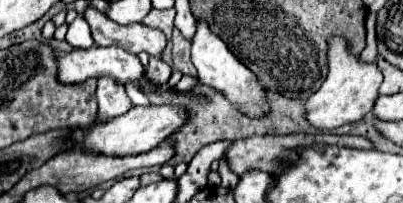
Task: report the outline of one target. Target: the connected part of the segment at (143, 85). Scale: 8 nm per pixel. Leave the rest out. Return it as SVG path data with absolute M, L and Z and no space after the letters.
M93 45L89 49L75 49L75 51L59 57L59 79L61 79L61 83L83 83L89 77L95 77L95 79L99 79L99 77L111 77L111 79L115 79L121 85L135 83L143 95L147 95L147 97L149 95L157 95L157 97L167 99L167 101L177 99L177 97L183 95L175 87L163 89L161 85L155 85L153 81L149 81L145 77L145 69L143 69L139 57L123 51L121 47L99 47L99 45Z

